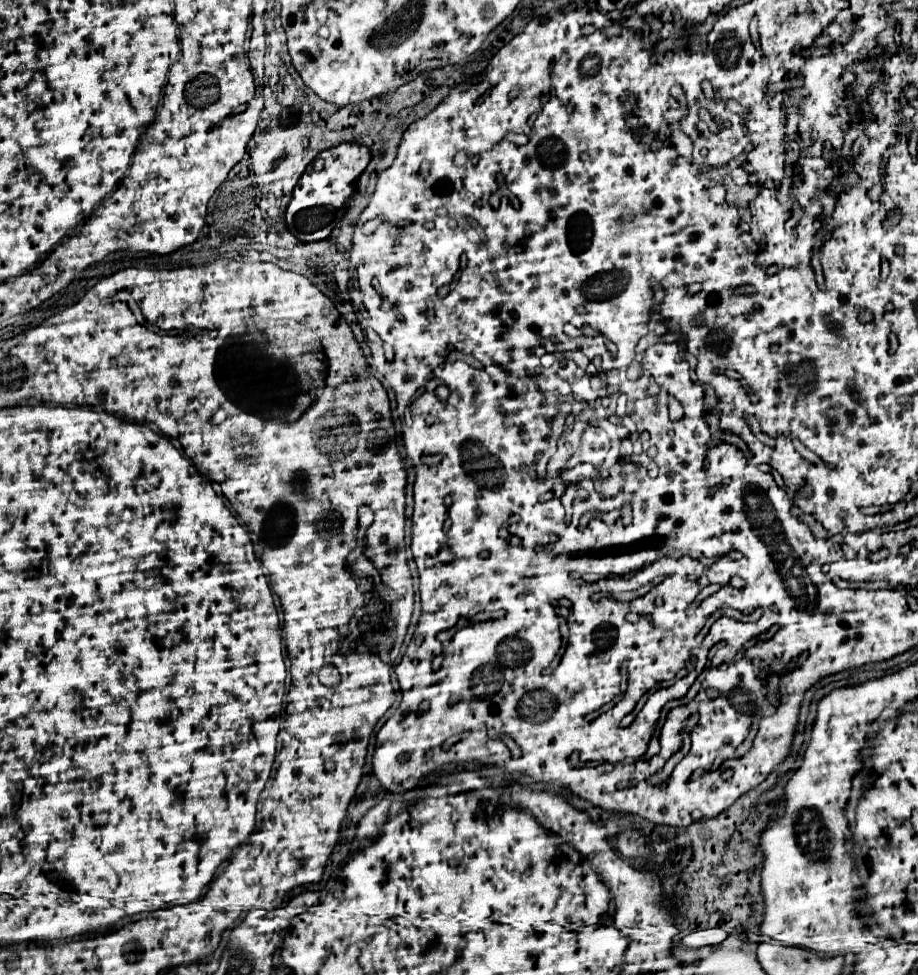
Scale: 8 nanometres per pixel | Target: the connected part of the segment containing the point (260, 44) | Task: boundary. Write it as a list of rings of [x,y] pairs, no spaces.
[[[256,15],[254,21],[254,31],[252,31],[252,39],[250,39],[250,61],[252,61],[252,67],[256,71],[259,82],[264,82],[264,55],[266,55],[266,45],[264,45],[264,25],[262,25],[262,19]]]

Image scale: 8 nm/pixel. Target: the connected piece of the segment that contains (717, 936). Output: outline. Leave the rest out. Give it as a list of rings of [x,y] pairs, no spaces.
[[[702,929],[702,931],[686,935],[682,939],[682,945],[690,947],[690,949],[698,949],[698,947],[706,947],[706,945],[718,945],[726,937],[728,937],[728,933],[722,929]]]

